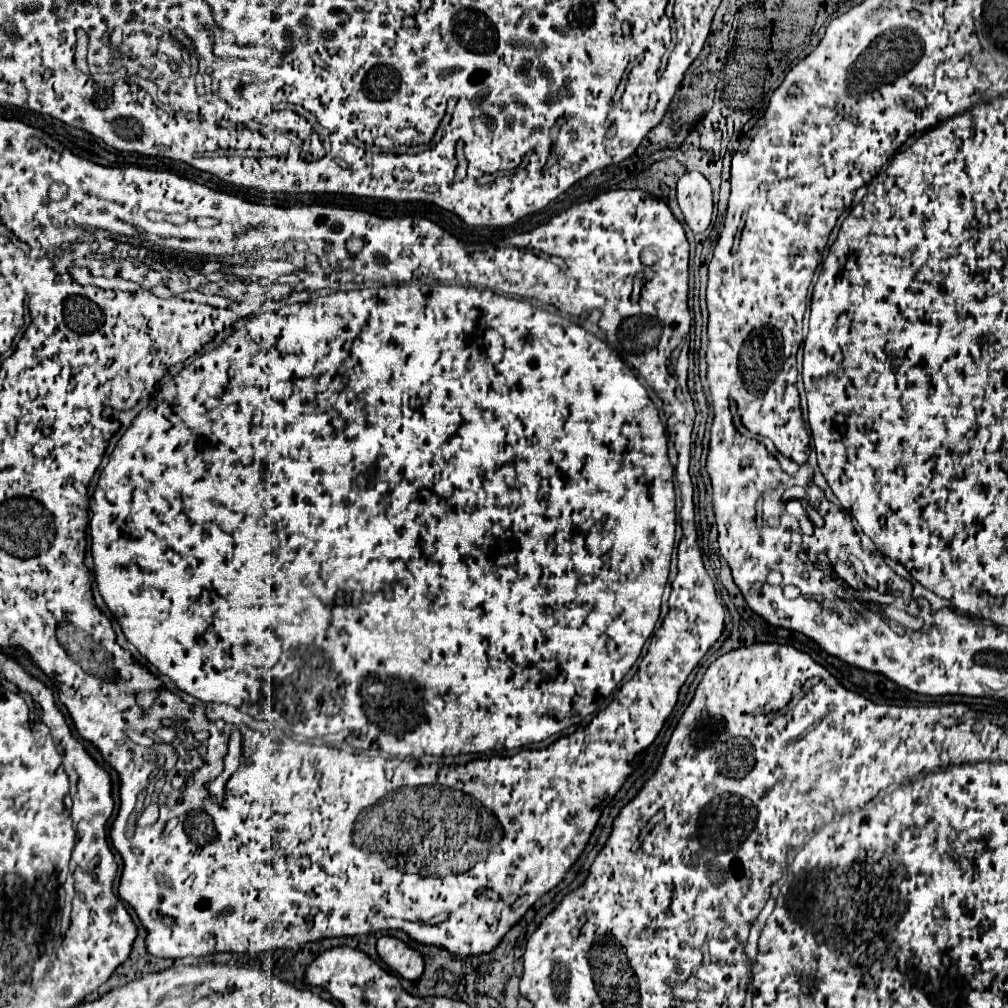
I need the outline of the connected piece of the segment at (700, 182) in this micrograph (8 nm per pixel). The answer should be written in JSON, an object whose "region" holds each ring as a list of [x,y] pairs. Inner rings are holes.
{"region":[[[686,172],[678,180],[678,204],[694,234],[704,232],[712,218],[712,186],[700,172]]]}

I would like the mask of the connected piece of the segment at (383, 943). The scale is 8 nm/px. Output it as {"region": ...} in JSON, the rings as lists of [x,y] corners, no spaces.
{"region":[[[382,936],[378,940],[376,950],[378,950],[380,960],[388,964],[390,970],[400,974],[402,978],[414,982],[422,976],[422,968],[424,968],[422,956],[416,950],[408,948],[404,942],[390,938],[390,936]]]}

